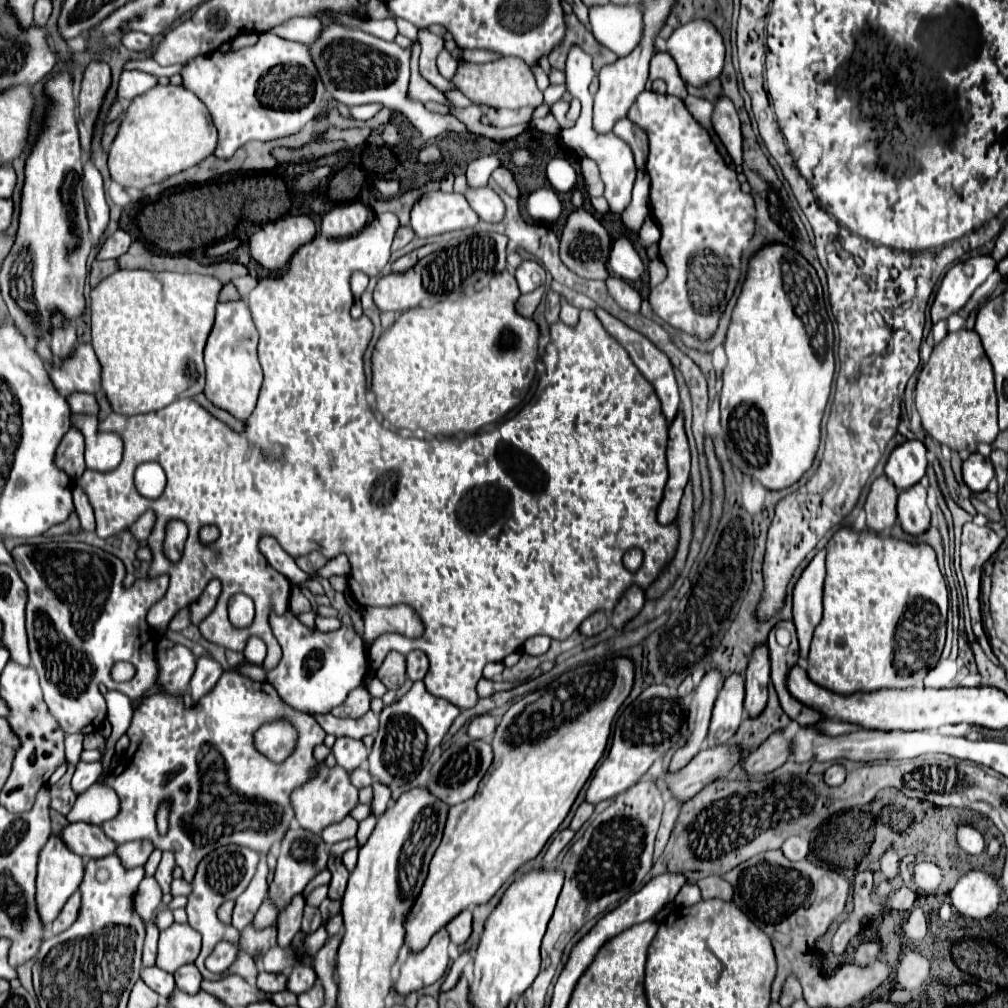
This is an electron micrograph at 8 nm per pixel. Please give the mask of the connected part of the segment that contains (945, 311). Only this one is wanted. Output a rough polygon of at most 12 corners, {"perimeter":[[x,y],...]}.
{"perimeter":[[988,255],[956,263],[930,309],[936,323],[960,311],[994,271]]}

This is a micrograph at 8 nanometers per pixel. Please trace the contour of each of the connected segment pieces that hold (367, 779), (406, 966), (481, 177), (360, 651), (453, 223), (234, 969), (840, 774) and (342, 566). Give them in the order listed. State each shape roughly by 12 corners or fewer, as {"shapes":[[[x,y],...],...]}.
{"shapes":[[[366,767],[352,771],[350,779],[358,789],[372,785]],[[440,929],[420,953],[408,953],[396,991],[408,995],[448,969],[450,937]],[[498,153],[472,161],[466,170],[472,187],[484,187],[500,163]],[[350,617],[332,633],[268,621],[284,655],[266,673],[286,705],[330,713],[368,673]],[[424,193],[410,223],[418,237],[476,227],[462,195]],[[238,953],[238,961],[230,973],[254,983],[258,969],[246,953]],[[832,765],[824,773],[828,785],[842,785],[846,769]],[[346,555],[328,561],[320,571],[322,577],[348,575],[350,563]]]}

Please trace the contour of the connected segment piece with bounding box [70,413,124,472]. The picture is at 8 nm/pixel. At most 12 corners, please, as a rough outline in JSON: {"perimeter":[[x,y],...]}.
{"perimeter":[[70,415],[84,435],[86,467],[110,471],[122,458],[118,433],[100,433],[94,415]]}

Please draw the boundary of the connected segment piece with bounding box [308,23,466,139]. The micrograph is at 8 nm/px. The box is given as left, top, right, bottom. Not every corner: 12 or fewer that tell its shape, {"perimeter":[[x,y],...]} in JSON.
{"perimeter":[[340,23],[308,45],[338,103],[400,111],[432,139],[456,117],[408,97],[407,49]]}

